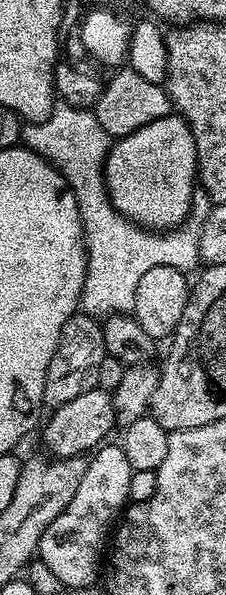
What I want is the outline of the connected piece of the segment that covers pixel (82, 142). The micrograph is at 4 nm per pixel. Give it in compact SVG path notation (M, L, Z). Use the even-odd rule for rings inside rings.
M54 105L47 120L26 125L22 129L21 142L50 162L65 177L71 192L75 192L87 256L80 304L84 313L98 320L106 316L128 315L135 308L135 288L139 288L143 272L148 272L150 268L170 266L186 272L198 269L201 253L198 250L199 230L196 225L182 224L168 232L154 232L130 222L109 201L103 171L111 135L99 124L92 109Z

